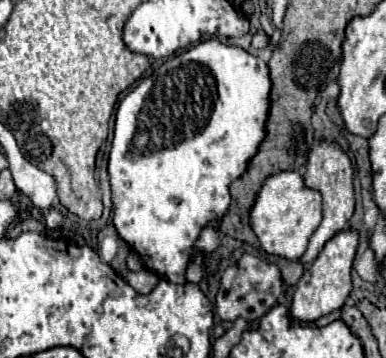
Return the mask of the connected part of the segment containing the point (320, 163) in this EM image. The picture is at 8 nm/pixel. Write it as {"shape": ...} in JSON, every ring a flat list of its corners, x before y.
{"shape":[[320,143,314,145,306,163,306,173,304,173,304,185,308,189,314,189,322,195,322,223,318,225,318,229,314,231,314,235,310,237,308,249,306,253,298,259,302,265,312,263,318,253,322,251,322,247,326,245,328,239,332,239,338,231,346,229,352,213,354,213,354,187,352,187,352,165,348,155,338,149,336,145,328,145,328,143]]}

